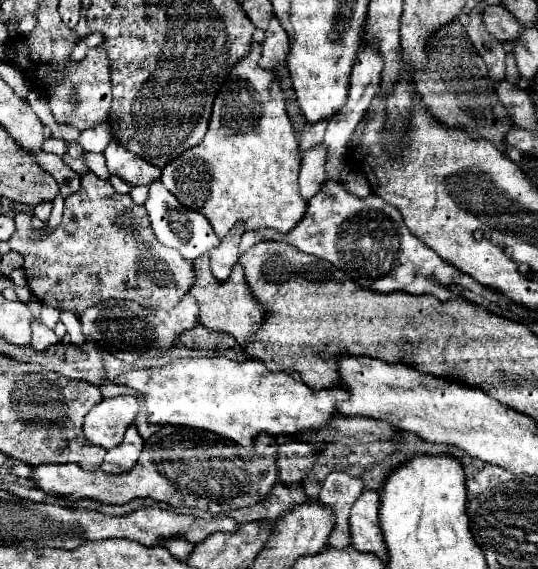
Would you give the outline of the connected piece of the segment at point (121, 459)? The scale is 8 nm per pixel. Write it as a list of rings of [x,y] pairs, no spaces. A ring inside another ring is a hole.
[[[132,425],[126,431],[124,441],[118,447],[106,451],[106,457],[104,457],[104,463],[102,463],[100,469],[106,471],[106,473],[124,473],[124,471],[130,471],[138,463],[138,457],[142,453],[142,449],[144,449],[144,441],[138,435],[136,427]]]

